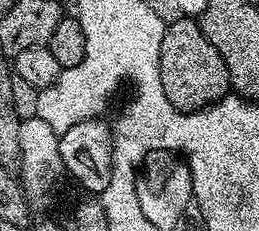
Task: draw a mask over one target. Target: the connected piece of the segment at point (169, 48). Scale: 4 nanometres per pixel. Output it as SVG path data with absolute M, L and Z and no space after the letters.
M177 17L165 24L163 41L160 44L159 71L160 85L163 86L164 94L168 101L177 111L193 113L221 103L231 94L232 88L228 77L228 65L224 65L224 57L216 53L216 45L204 37L204 33L198 27L198 19L194 17Z

